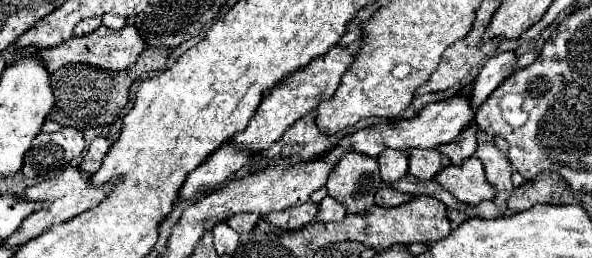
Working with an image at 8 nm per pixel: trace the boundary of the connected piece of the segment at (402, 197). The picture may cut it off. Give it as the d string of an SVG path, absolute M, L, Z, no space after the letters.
M384 186L380 188L376 194L374 194L374 200L378 206L400 206L400 204L406 204L410 202L414 196L412 194L404 194L404 192L398 192L390 186Z

